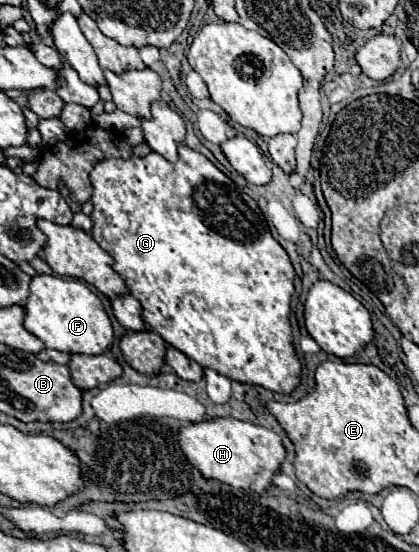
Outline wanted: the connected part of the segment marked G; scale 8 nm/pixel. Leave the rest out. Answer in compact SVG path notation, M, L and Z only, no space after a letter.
M181 143L179 147L181 147L181 153L179 153L179 161L177 163L169 163L165 157L161 157L155 151L151 151L145 157L131 155L129 159L103 159L103 161L99 161L93 167L91 175L89 175L91 185L93 185L93 195L91 195L93 213L89 215L91 221L93 221L91 235L115 259L113 269L125 279L129 293L141 303L141 307L143 307L143 321L153 331L157 331L165 339L165 343L169 343L175 349L183 351L189 359L197 361L201 367L215 369L217 373L221 373L221 375L225 375L225 377L229 377L233 381L253 383L253 385L261 385L265 389L289 395L297 387L297 383L301 379L301 365L299 365L299 359L297 359L295 349L293 349L293 337L291 337L291 327L289 327L291 295L295 291L295 287L293 287L295 271L293 271L293 265L289 261L289 255L273 239L273 235L269 233L269 225L263 219L261 209L257 207L257 203L247 193L243 193L203 153L193 151L185 143Z

